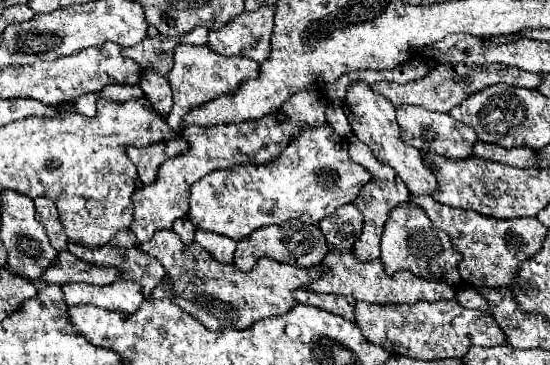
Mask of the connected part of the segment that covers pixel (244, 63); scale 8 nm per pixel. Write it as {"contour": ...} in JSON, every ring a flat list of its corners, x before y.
{"contour":[[178,44,174,48,174,66,168,74,170,84,172,84,172,96,174,96,174,106,172,106,172,112,168,114,168,124,172,128,174,126,178,128,180,120,184,118,186,112,190,112,192,108,204,104,220,94,234,92,242,80,254,78,254,74,258,74,258,64,250,58,242,58,242,56,226,58,224,54,214,54,214,50,210,50,208,44,204,44,204,46]]}

